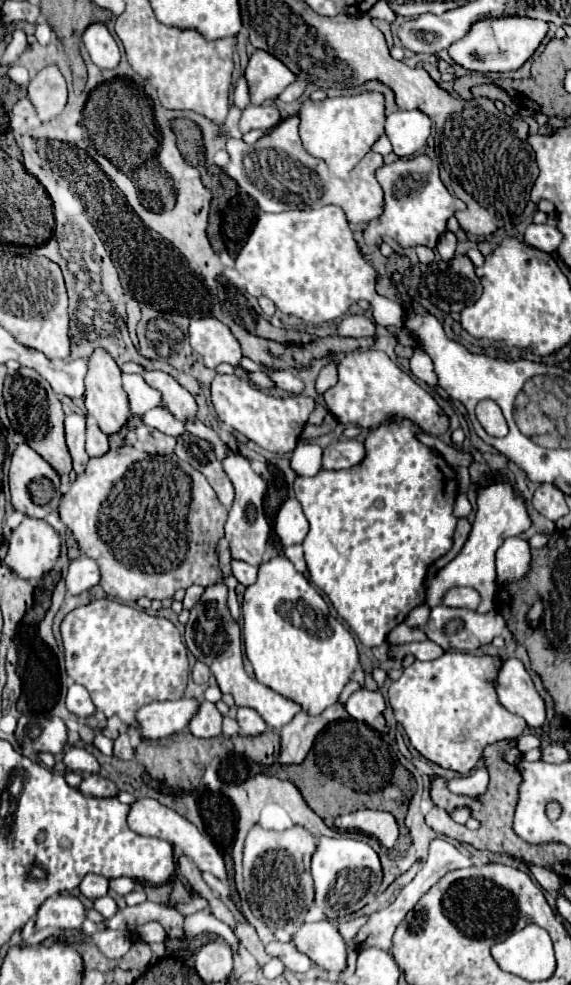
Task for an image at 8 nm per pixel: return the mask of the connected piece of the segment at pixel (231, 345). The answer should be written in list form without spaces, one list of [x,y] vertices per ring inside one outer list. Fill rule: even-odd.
[[[213,317],[193,319],[189,325],[189,343],[203,357],[205,365],[215,369],[219,363],[239,365],[241,347],[227,325]]]

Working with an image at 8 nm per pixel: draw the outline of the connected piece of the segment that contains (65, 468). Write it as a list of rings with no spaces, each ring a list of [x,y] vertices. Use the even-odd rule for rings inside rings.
[[[21,367],[15,371],[15,375],[5,377],[3,397],[7,401],[7,415],[11,419],[11,425],[15,431],[19,431],[25,437],[27,445],[33,451],[37,451],[59,475],[71,473],[71,457],[63,433],[63,409],[51,385],[37,371],[29,367]]]

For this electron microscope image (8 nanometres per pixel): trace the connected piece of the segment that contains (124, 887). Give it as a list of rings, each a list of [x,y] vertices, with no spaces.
[[[117,877],[109,881],[109,889],[113,889],[119,895],[127,895],[129,891],[133,891],[137,887],[137,881],[131,877]]]

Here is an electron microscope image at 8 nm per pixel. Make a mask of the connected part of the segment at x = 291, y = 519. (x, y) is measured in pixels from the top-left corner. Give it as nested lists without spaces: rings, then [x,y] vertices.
[[[289,499],[281,505],[277,513],[273,532],[282,547],[289,547],[295,543],[301,543],[309,531],[309,523],[305,519],[305,513],[299,505],[299,501]]]

